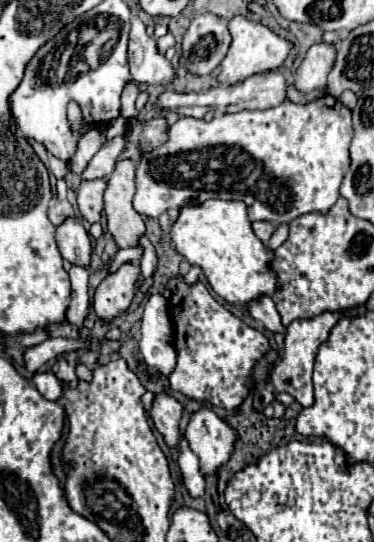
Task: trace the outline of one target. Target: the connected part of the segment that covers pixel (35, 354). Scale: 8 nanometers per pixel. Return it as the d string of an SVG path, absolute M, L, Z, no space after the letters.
M48 338L46 342L28 348L24 354L24 362L30 372L36 372L48 360L52 360L68 350L86 349L89 344L88 339Z

